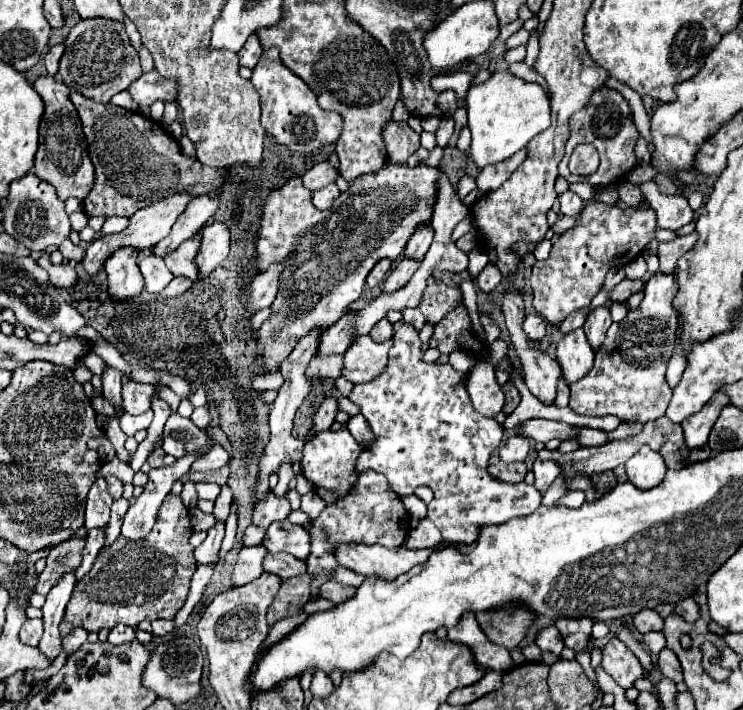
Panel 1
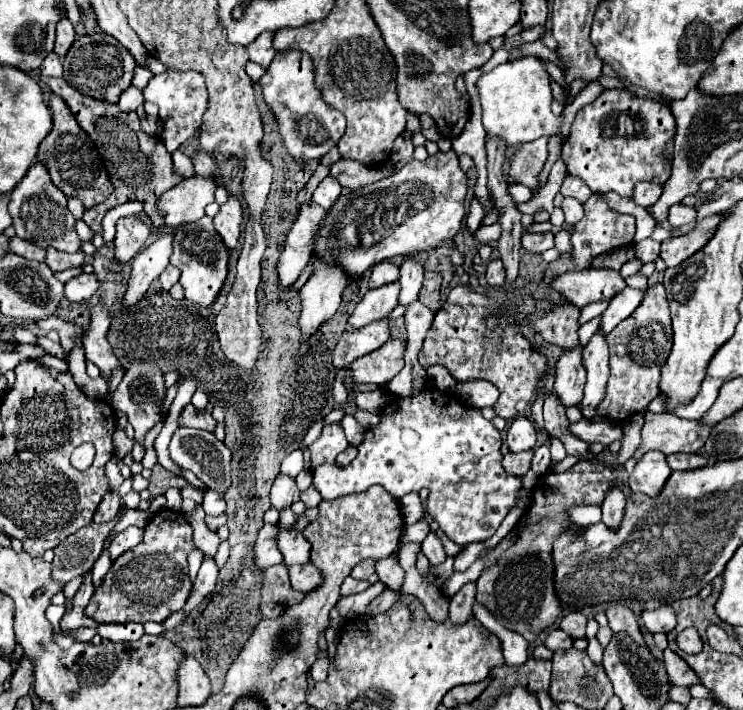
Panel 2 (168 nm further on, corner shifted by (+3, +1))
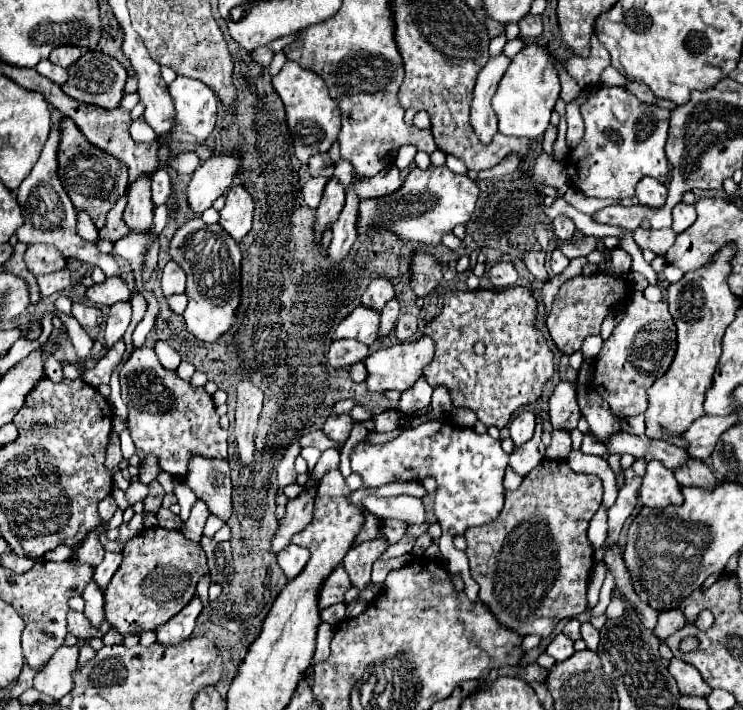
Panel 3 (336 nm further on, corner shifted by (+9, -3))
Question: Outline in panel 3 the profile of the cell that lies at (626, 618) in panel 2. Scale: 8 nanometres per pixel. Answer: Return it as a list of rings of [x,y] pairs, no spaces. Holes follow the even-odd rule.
[[[613,598],[611,604],[607,606],[605,616],[607,616],[607,618],[621,618],[623,614],[625,614],[625,602],[619,600],[619,598]]]

